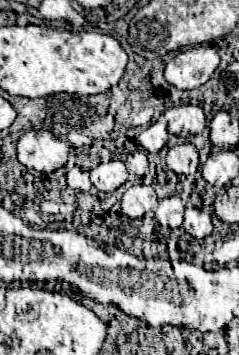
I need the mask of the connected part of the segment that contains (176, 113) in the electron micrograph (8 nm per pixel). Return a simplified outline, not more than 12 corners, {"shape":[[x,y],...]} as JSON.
{"shape":[[173,106],[163,114],[169,134],[193,136],[207,126],[203,108]]}

